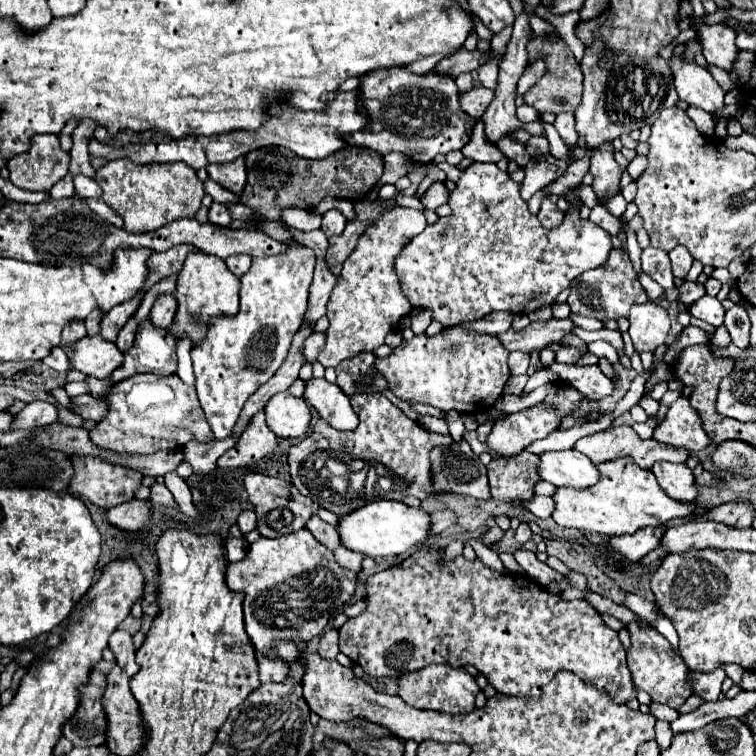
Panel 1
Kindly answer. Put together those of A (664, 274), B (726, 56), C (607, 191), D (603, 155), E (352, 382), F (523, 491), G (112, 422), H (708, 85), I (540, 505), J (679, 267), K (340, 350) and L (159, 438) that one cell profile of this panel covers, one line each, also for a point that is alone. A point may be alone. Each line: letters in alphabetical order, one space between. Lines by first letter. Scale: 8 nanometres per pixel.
A
B
C D
E
F
G L
H
I
J
K

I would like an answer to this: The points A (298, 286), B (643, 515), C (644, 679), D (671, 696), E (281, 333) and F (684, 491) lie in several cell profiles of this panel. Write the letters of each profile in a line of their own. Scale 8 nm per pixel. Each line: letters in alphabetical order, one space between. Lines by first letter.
A E
B
C D
F

